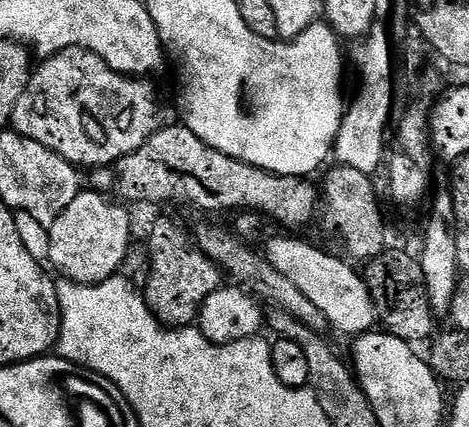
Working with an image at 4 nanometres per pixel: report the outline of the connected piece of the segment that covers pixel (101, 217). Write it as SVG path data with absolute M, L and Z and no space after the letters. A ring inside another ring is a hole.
M79 192L76 200L60 212L60 216L48 228L50 237L50 256L49 265L54 265L53 273L61 276L67 282L84 284L85 286L95 286L104 280L115 277L122 269L124 256L130 251L132 239L130 239L130 214L125 205L117 201L109 202L109 197L103 196L98 192Z

